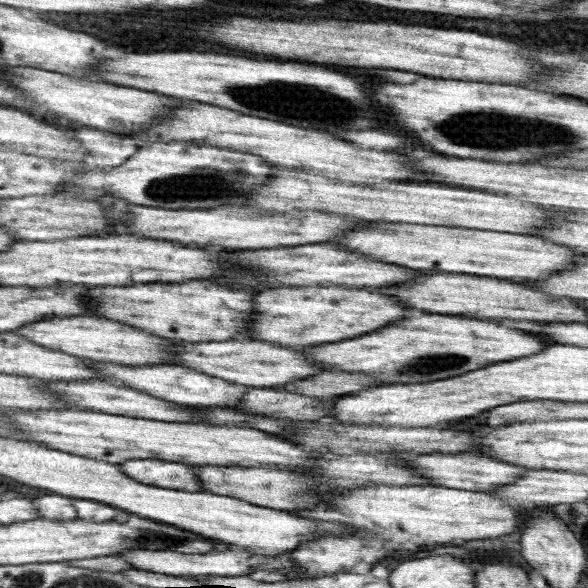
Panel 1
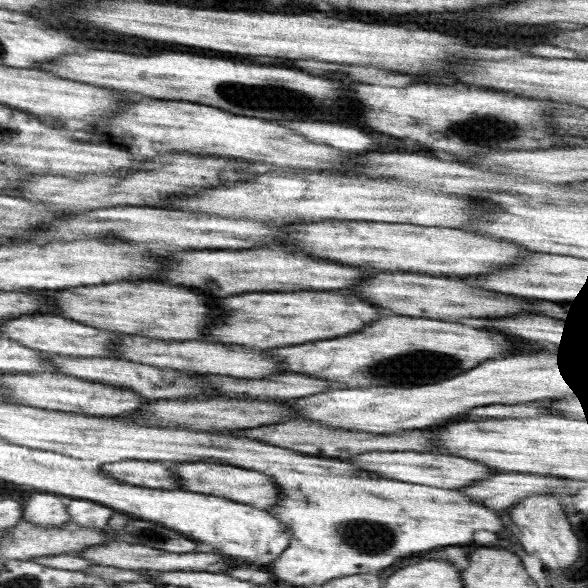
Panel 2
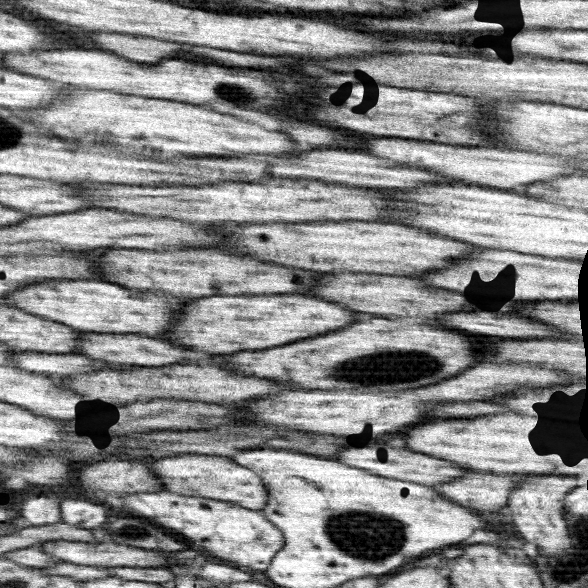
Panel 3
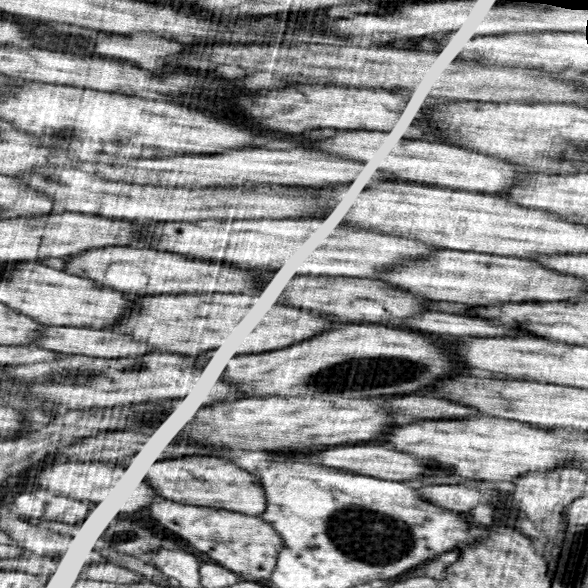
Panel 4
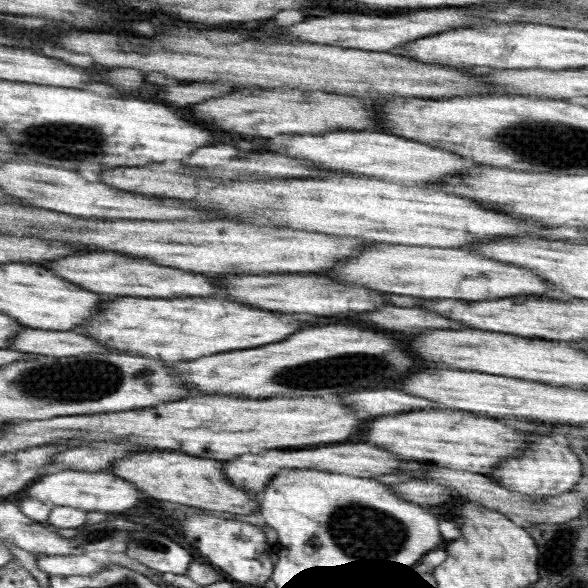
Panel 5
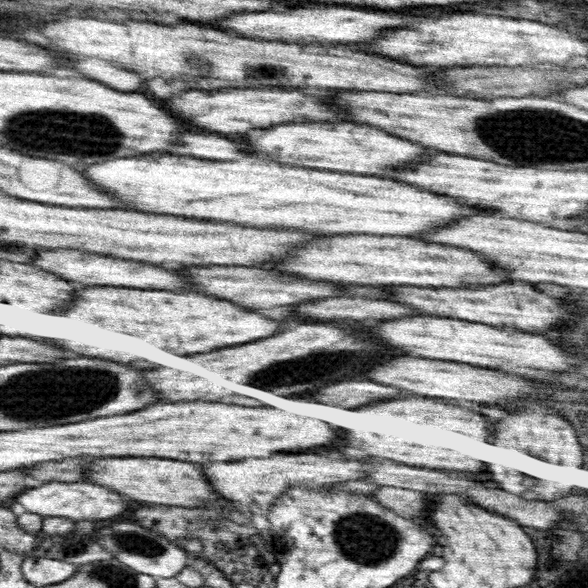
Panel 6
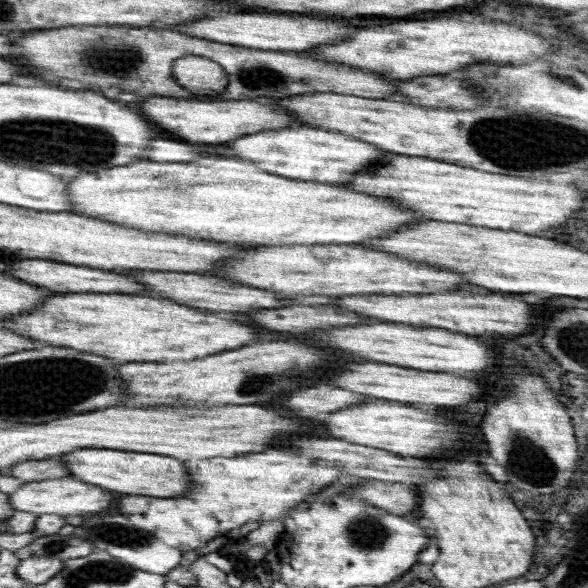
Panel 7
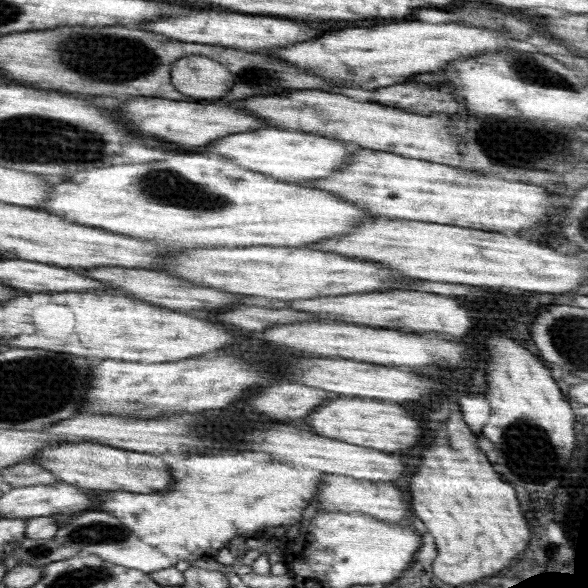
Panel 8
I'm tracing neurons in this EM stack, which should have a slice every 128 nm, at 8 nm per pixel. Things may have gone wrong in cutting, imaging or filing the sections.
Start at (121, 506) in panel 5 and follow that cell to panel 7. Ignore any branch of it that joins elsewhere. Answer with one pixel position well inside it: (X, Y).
(61, 496)

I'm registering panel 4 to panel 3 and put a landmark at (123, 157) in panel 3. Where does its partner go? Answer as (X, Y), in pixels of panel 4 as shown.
(121, 156)

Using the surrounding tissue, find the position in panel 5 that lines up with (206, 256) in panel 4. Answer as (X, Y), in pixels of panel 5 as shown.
(210, 259)

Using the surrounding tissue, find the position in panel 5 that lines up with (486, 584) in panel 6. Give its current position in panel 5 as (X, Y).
(488, 578)

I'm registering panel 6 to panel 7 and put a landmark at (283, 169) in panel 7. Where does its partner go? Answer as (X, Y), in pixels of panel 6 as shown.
(285, 161)

